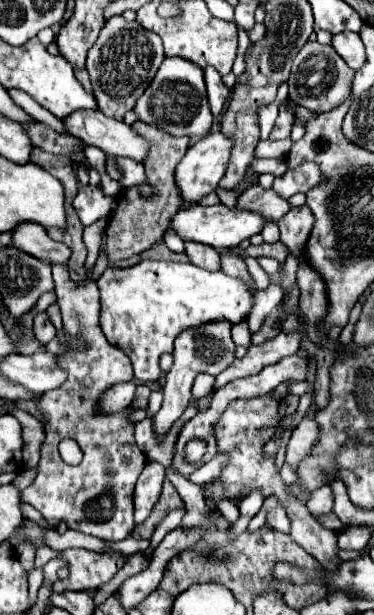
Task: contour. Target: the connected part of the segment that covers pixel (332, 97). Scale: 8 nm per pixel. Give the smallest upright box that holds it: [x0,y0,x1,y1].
[290,40,354,112]

